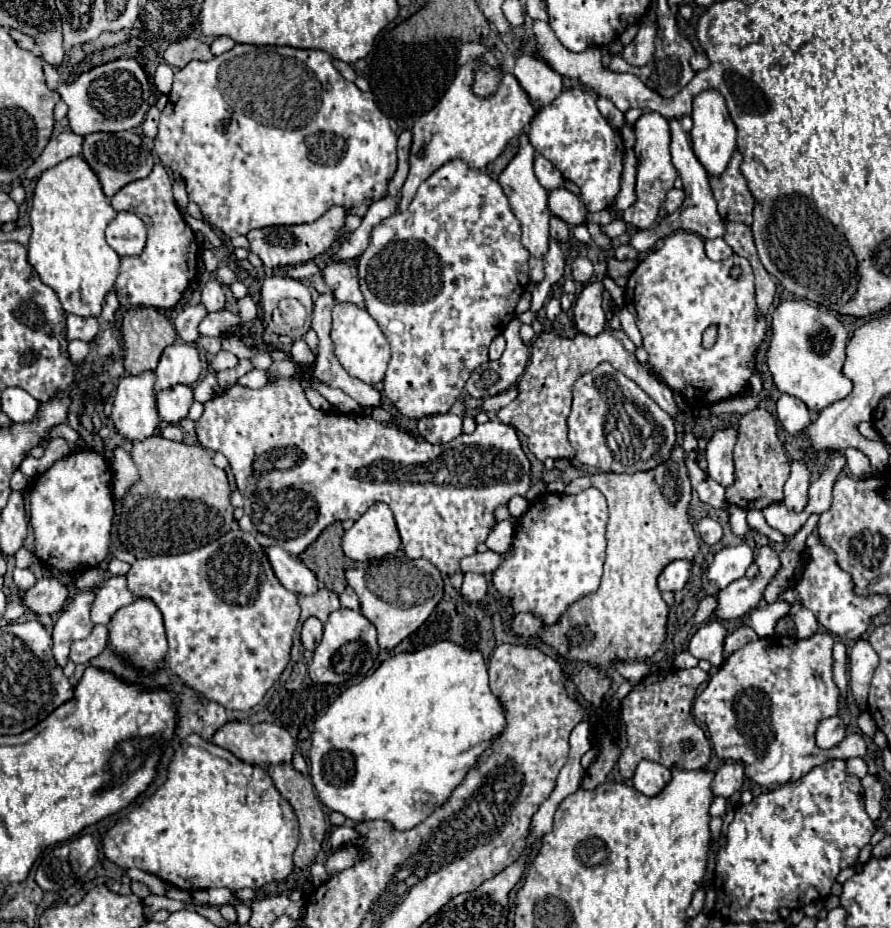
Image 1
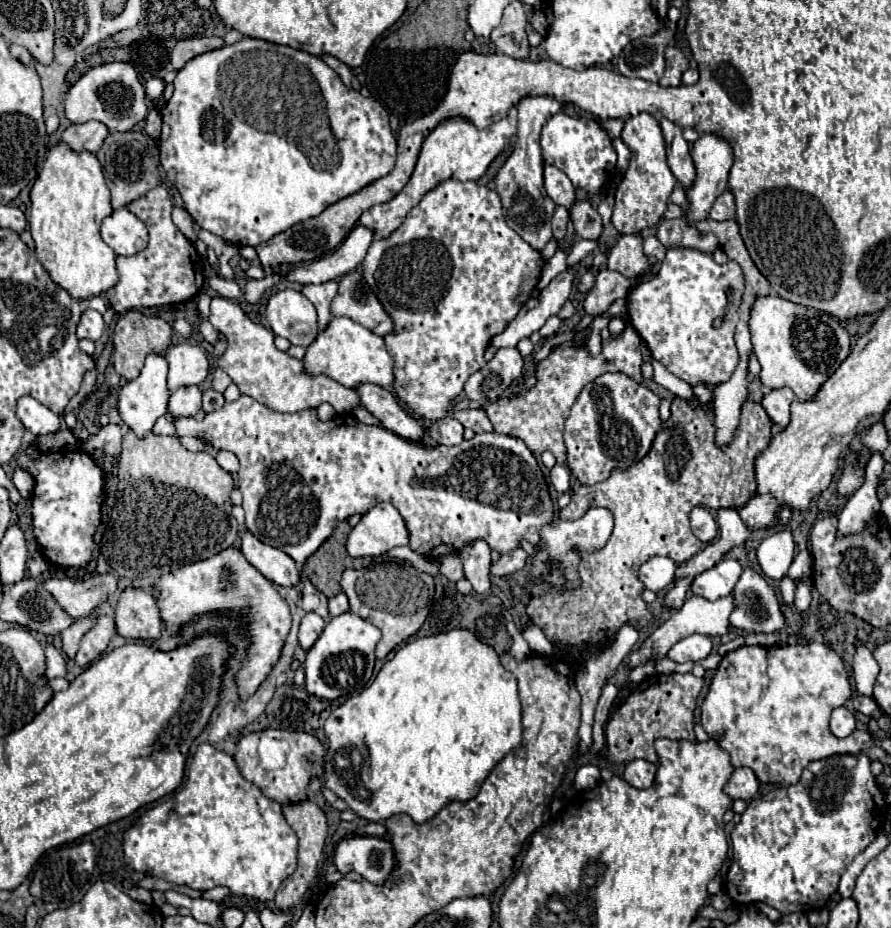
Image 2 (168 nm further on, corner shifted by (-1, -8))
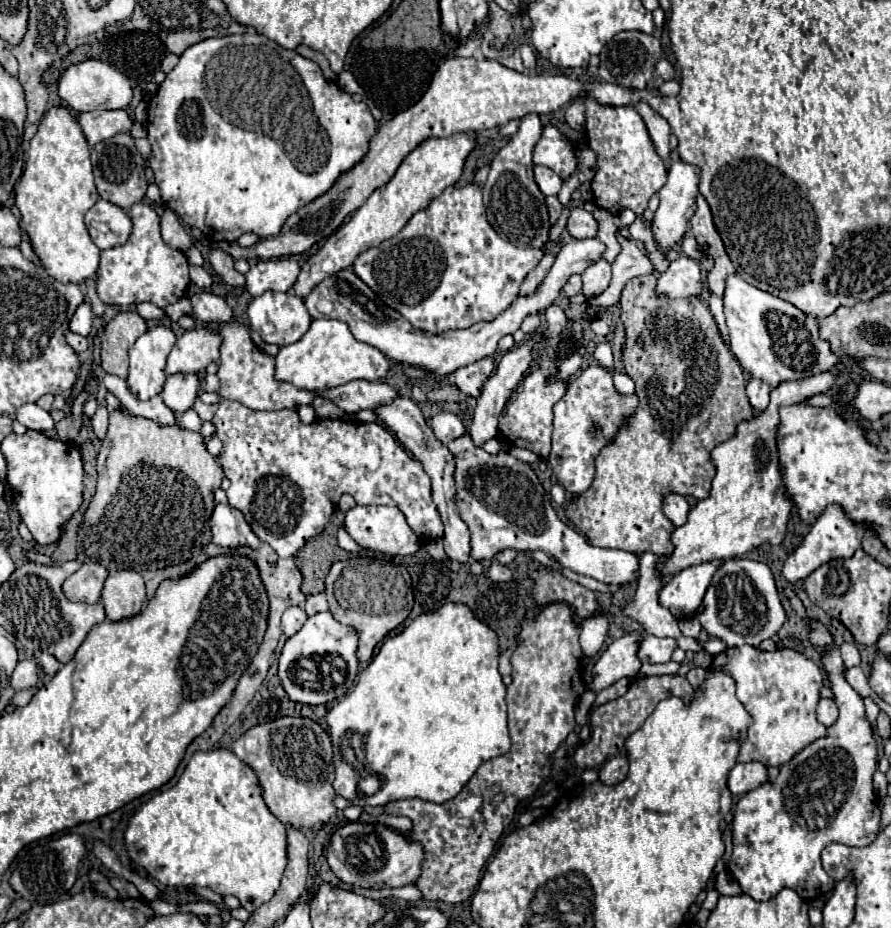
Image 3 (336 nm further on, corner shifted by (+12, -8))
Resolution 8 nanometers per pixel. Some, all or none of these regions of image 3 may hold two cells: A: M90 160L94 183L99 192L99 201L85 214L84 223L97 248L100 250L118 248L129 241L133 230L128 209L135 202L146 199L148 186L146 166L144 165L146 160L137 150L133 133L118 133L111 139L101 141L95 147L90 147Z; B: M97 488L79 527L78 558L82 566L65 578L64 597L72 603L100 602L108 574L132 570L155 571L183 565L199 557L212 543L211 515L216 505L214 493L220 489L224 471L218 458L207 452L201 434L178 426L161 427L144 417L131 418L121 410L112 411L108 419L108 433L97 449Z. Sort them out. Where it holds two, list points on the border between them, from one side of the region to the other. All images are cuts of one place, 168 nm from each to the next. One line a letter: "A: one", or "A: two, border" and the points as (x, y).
A: two, border (99, 198), (108, 200), (127, 212)
B: two, border (82, 564), (85, 562), (98, 562), (108, 573)

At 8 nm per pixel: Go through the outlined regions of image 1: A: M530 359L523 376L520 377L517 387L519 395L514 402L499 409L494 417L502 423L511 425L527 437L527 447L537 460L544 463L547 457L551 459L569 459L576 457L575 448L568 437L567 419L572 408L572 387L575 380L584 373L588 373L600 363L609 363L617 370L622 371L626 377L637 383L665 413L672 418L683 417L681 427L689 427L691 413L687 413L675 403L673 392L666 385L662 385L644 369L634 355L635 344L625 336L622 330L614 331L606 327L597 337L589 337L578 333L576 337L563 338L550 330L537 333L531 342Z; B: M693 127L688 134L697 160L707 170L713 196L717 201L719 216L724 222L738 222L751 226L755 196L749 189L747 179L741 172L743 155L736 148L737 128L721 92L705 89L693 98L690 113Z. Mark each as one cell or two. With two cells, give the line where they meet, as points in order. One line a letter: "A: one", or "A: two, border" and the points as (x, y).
A: one
B: two, border (737, 149), (732, 153), (724, 170), (719, 174), (708, 174)

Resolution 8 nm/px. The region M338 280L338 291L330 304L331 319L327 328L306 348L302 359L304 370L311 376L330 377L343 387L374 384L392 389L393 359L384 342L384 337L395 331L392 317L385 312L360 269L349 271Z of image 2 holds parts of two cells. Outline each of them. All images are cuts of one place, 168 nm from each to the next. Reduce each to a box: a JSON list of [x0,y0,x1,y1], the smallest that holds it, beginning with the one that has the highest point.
[[330,269,394,337],[302,316,394,389]]

